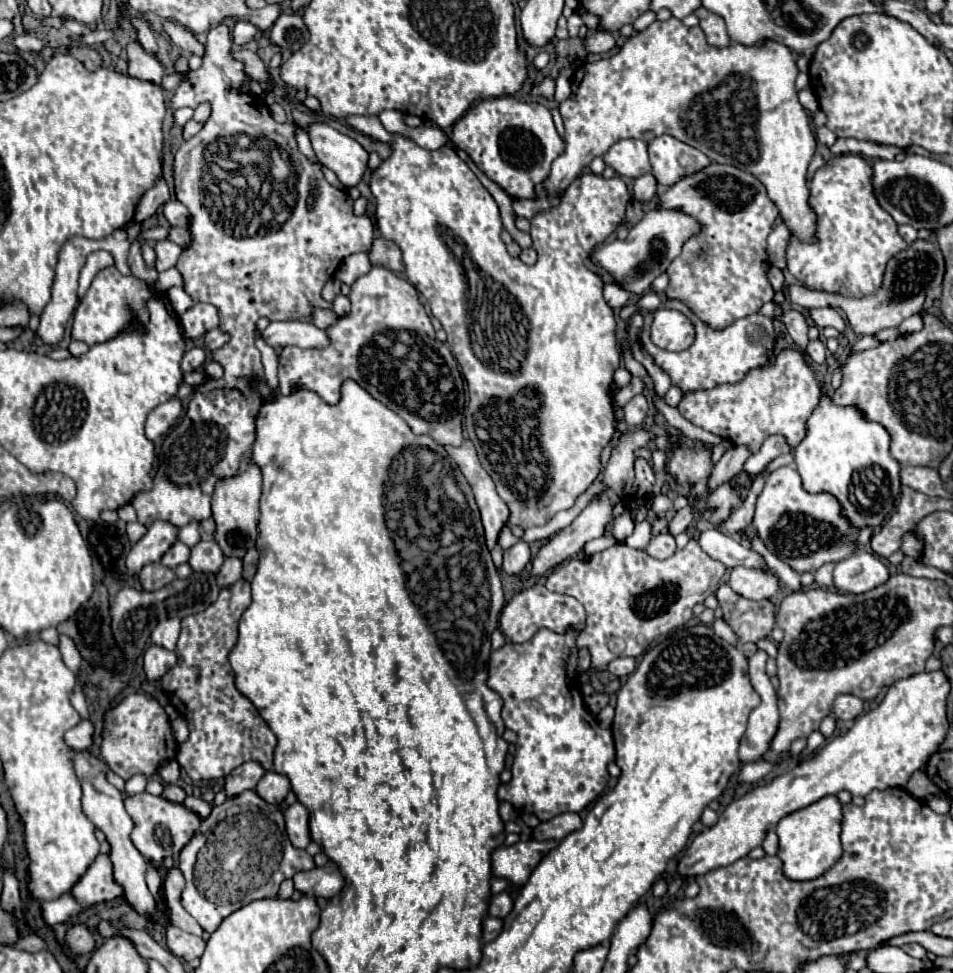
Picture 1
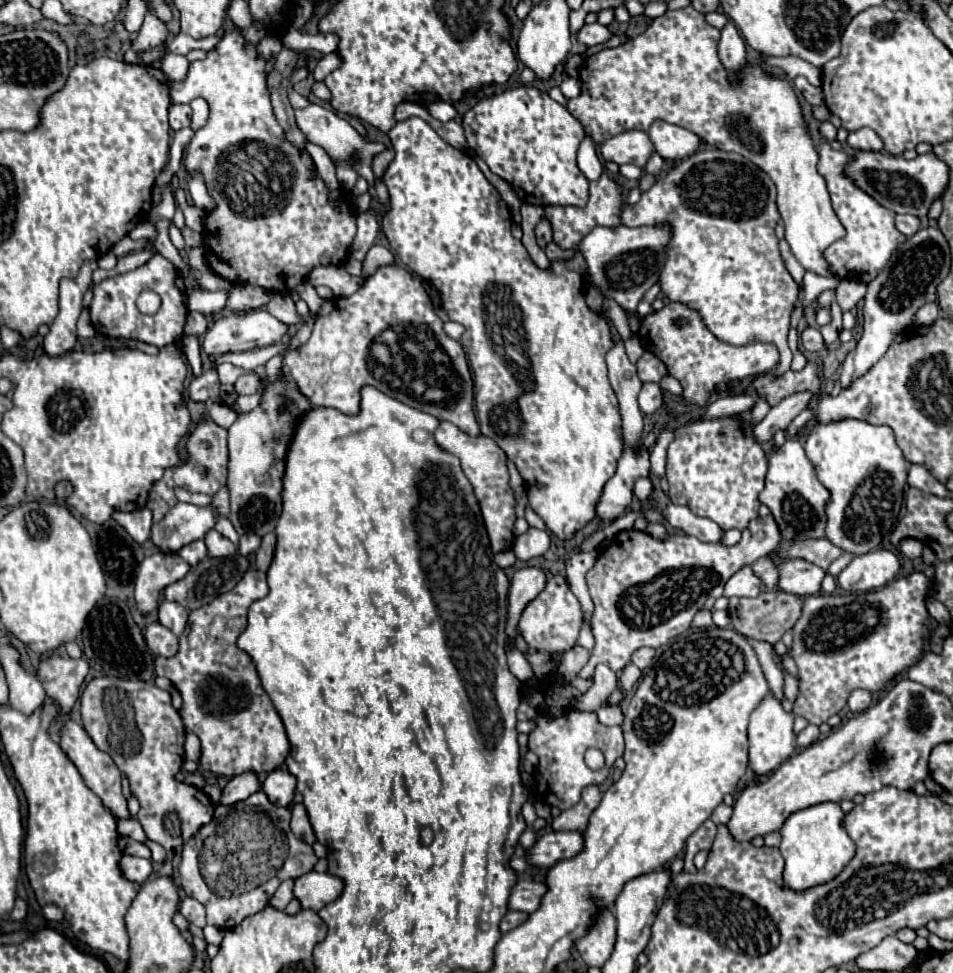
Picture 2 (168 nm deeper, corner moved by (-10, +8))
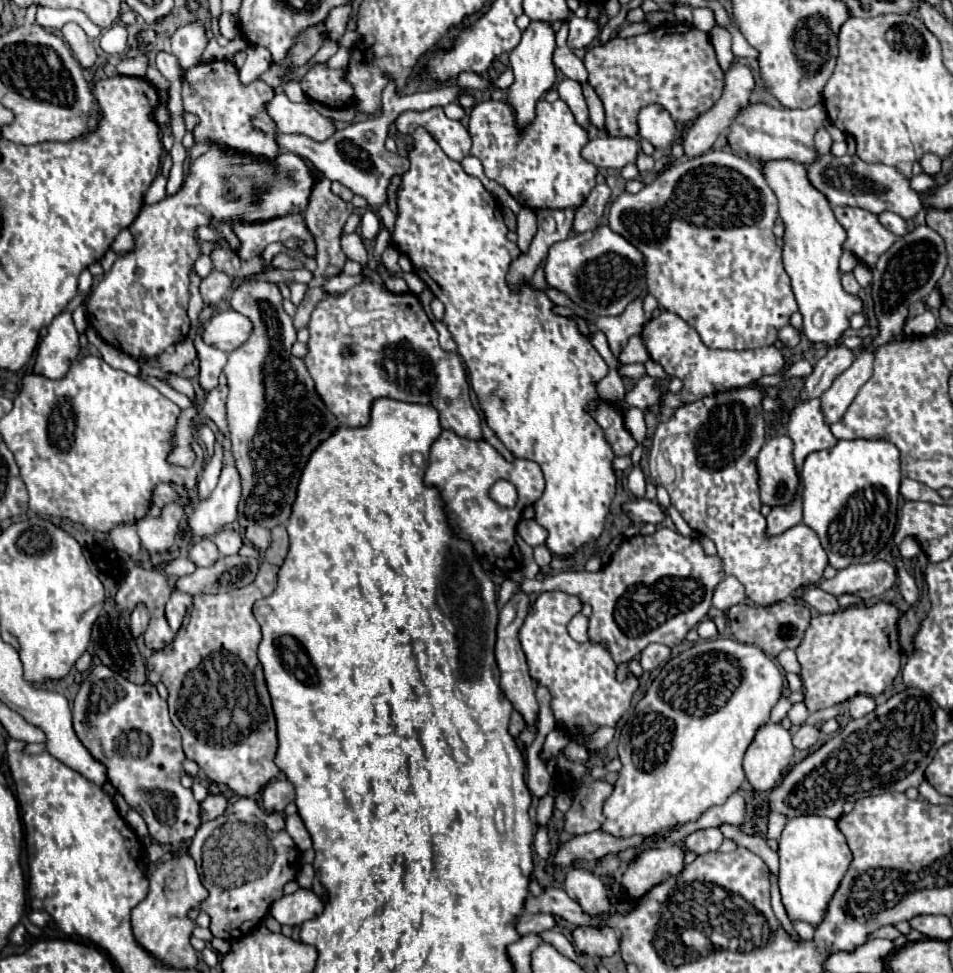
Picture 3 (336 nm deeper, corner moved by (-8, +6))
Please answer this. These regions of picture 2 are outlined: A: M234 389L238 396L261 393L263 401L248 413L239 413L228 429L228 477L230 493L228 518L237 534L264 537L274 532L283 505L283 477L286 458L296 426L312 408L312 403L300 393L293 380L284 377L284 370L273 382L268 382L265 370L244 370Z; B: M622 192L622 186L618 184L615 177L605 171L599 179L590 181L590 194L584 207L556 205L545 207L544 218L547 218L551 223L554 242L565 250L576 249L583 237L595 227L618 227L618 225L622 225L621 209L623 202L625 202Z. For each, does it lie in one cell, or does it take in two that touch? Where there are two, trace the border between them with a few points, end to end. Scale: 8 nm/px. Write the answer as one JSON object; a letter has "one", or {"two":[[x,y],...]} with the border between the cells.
{"A":"one","B":"one"}

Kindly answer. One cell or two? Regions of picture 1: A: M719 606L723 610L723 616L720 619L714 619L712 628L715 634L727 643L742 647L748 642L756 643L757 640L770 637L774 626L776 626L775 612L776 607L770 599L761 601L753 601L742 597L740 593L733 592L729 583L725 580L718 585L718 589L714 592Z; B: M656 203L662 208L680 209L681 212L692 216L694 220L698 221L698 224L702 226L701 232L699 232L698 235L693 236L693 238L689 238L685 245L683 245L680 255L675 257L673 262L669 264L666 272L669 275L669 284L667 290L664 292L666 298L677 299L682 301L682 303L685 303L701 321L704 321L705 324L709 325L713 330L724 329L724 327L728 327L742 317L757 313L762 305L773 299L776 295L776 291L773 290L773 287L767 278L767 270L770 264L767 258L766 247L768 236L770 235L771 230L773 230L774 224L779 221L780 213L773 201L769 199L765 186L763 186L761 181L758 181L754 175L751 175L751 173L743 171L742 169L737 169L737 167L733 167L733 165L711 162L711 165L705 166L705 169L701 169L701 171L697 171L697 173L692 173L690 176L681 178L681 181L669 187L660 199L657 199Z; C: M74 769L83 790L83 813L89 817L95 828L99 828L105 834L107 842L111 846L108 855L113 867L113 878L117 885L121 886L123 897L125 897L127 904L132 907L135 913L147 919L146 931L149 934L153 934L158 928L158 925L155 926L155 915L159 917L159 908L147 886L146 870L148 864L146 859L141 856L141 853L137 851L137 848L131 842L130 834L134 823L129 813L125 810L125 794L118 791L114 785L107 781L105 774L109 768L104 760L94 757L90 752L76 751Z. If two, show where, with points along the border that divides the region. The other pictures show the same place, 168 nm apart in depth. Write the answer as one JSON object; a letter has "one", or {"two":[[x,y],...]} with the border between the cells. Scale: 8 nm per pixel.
{"A":{"two":[[722,617],[736,636],[738,645]]},"B":"one","C":"one"}

